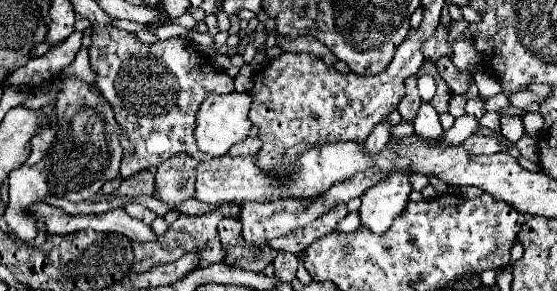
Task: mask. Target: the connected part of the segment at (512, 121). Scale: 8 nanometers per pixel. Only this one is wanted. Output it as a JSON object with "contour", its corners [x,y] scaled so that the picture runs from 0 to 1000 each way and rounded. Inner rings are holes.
{"contour":[[[905,399],[898,405],[898,454],[901,467],[908,467],[919,495],[926,495],[937,467],[941,467],[941,433],[937,433],[937,412],[934,399]]]}

